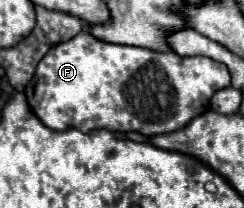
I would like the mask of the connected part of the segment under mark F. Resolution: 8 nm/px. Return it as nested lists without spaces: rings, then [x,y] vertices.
[[[84,29],[42,57],[24,93],[32,113],[54,131],[76,127],[80,131],[112,129],[164,135],[204,113],[212,93],[228,85],[228,69],[208,57],[176,57],[144,47],[106,43]]]

